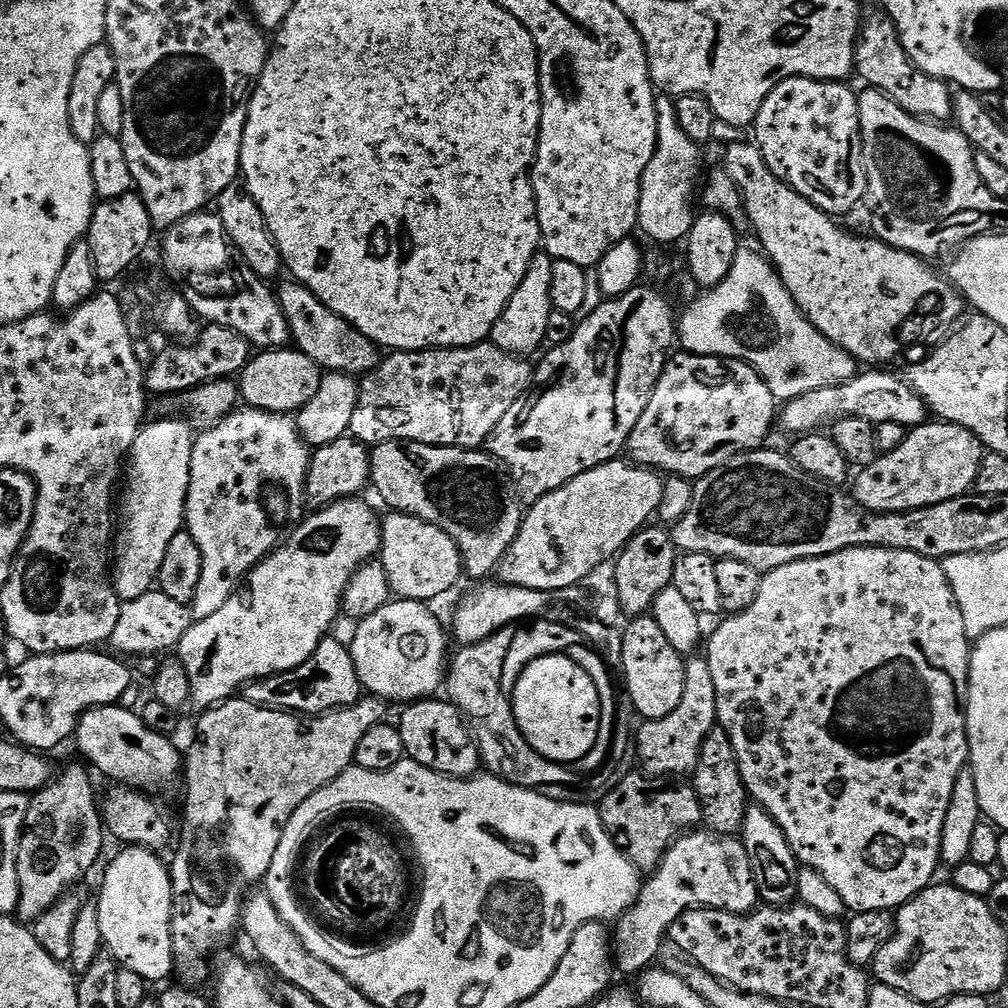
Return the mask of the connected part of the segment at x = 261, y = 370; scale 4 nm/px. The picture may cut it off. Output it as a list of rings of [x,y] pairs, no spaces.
[[[295,347],[260,350],[253,355],[238,377],[238,396],[249,408],[263,412],[295,414],[318,394],[322,370],[314,358],[306,358]]]

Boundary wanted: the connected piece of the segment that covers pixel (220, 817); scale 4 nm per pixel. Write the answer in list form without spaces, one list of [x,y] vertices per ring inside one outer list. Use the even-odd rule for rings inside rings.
[[[365,695],[363,698],[357,702],[357,704],[351,704],[350,706],[346,706],[345,708],[335,708],[332,712],[323,712],[321,716],[305,716],[301,718],[299,715],[290,713],[290,712],[279,712],[278,710],[274,710],[273,708],[263,708],[262,706],[254,706],[250,701],[245,700],[242,696],[233,697],[230,700],[226,700],[220,705],[215,705],[214,707],[207,709],[201,716],[203,716],[196,728],[196,734],[194,736],[194,742],[189,746],[188,752],[186,748],[186,755],[182,760],[182,788],[184,784],[184,788],[188,791],[188,801],[184,804],[184,820],[188,823],[188,828],[193,832],[196,837],[193,838],[192,844],[188,844],[185,848],[180,848],[176,852],[176,857],[173,860],[170,860],[170,871],[172,873],[172,955],[174,957],[174,972],[178,977],[180,975],[179,983],[184,986],[200,986],[196,984],[200,984],[204,980],[204,975],[208,972],[208,959],[211,958],[212,955],[215,954],[216,951],[219,950],[223,944],[228,944],[232,940],[232,935],[235,932],[238,932],[238,929],[242,924],[242,913],[244,910],[244,901],[246,899],[246,893],[253,887],[251,886],[255,880],[265,879],[268,876],[268,871],[270,870],[270,864],[274,862],[274,853],[278,850],[278,842],[282,842],[282,834],[286,830],[286,826],[288,824],[293,823],[296,811],[299,809],[303,809],[305,807],[306,798],[310,798],[310,794],[314,794],[318,790],[322,790],[322,786],[326,786],[330,782],[334,782],[334,778],[338,778],[341,774],[346,771],[346,769],[353,767],[356,751],[358,750],[358,742],[362,742],[362,738],[366,735],[366,730],[374,730],[374,726],[378,726],[379,724],[385,723],[386,717],[384,716],[388,712],[389,705],[385,703],[383,700],[377,700],[375,696]]]

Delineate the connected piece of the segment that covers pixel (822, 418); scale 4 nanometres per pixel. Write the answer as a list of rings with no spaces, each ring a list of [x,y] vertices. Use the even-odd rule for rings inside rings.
[[[864,370],[853,380],[838,386],[826,386],[822,390],[814,390],[802,394],[798,398],[787,401],[778,416],[779,427],[784,427],[791,434],[807,434],[821,431],[824,422],[844,419],[853,416],[864,420],[870,425],[882,422],[898,422],[905,430],[917,428],[929,419],[927,404],[920,395],[912,389],[907,379],[891,376],[888,370]]]

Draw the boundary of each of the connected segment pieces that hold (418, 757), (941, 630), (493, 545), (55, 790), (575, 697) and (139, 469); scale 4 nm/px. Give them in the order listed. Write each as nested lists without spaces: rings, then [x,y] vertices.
[[[425,698],[409,703],[398,719],[407,759],[418,762],[443,776],[467,778],[481,771],[477,743],[460,712],[444,698]]]
[[[847,548],[838,550],[834,554],[825,556],[815,556],[806,558],[798,562],[790,562],[786,566],[778,566],[772,572],[763,573],[758,586],[758,598],[746,606],[746,610],[729,615],[728,620],[724,620],[712,632],[712,637],[707,637],[706,659],[710,666],[710,674],[714,678],[714,691],[718,694],[718,710],[716,718],[719,727],[730,734],[730,743],[734,745],[734,754],[738,758],[738,770],[742,770],[742,782],[746,786],[749,797],[755,803],[764,807],[782,826],[782,834],[786,834],[786,842],[790,842],[790,850],[794,850],[796,859],[805,868],[818,870],[838,894],[842,894],[842,902],[845,909],[857,912],[892,912],[898,910],[907,900],[913,900],[922,889],[929,887],[933,883],[932,875],[936,872],[936,867],[941,867],[940,847],[942,846],[942,834],[944,833],[944,823],[946,822],[946,810],[950,810],[950,797],[954,794],[954,782],[958,782],[958,774],[965,771],[969,763],[968,758],[968,717],[966,708],[962,701],[968,695],[968,671],[970,670],[970,658],[972,649],[970,647],[970,637],[966,634],[966,622],[962,622],[962,610],[958,610],[958,602],[954,598],[954,590],[949,586],[948,579],[944,573],[944,565],[939,560],[931,560],[922,554],[914,554],[910,550],[890,550],[889,548]]]
[[[387,440],[375,445],[370,452],[371,487],[389,504],[392,512],[405,512],[420,520],[446,530],[460,551],[462,568],[476,579],[484,582],[497,571],[514,538],[518,538],[520,523],[524,520],[521,501],[506,483],[502,466],[487,451],[471,448],[440,448],[436,444],[419,444],[413,440]]]
[[[83,763],[72,764],[64,773],[57,775],[52,783],[31,797],[28,813],[24,819],[24,831],[20,833],[18,846],[18,906],[14,916],[25,926],[35,925],[42,914],[46,914],[96,863],[104,852],[106,829],[102,819],[102,808],[92,789],[93,773]]]
[[[567,656],[540,657],[526,666],[510,695],[512,713],[524,740],[554,763],[572,766],[594,746],[600,725],[600,699],[590,674]]]
[[[179,419],[145,423],[126,461],[124,513],[121,516],[119,513],[118,531],[114,536],[112,574],[112,585],[124,602],[153,591],[160,579],[166,546],[170,546],[174,534],[182,531],[186,524],[184,507],[190,486],[194,430],[185,419]]]

